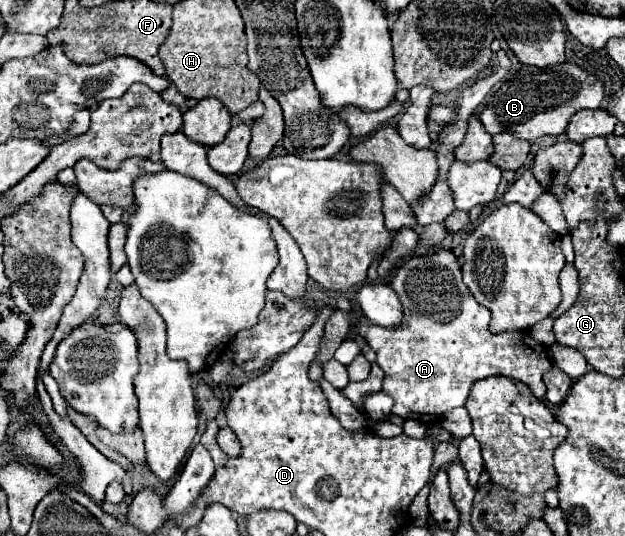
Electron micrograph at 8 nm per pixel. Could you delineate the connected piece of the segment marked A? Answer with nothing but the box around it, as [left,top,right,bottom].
[354,249,552,422]

